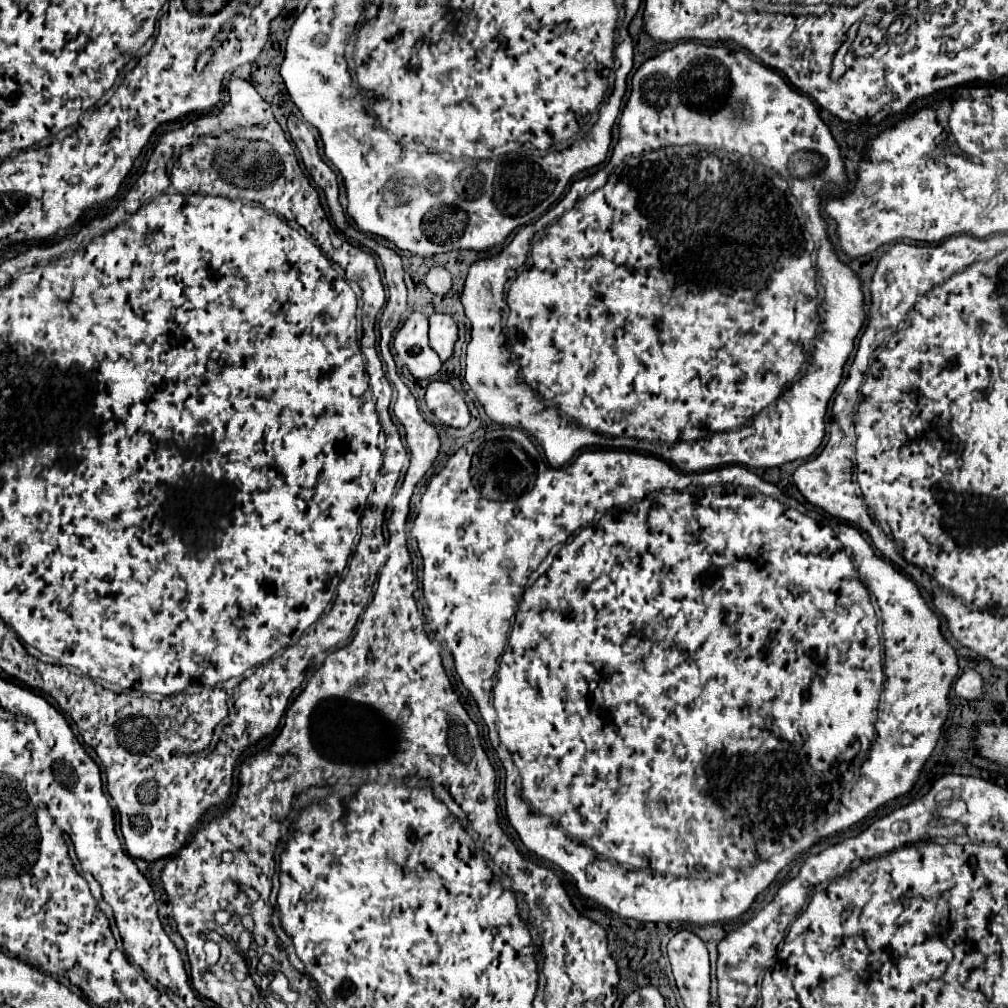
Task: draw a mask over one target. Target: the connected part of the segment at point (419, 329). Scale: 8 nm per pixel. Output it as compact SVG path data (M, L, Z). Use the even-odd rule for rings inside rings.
M413 313L401 331L395 335L393 347L403 361L405 367L409 367L411 375L417 381L431 379L439 373L441 361L435 355L435 351L429 347L427 341L427 317L421 313Z

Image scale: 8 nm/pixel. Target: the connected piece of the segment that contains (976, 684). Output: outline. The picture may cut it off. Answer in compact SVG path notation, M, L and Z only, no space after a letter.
M965 671L955 681L955 693L967 701L979 699L983 695L983 677L977 671Z

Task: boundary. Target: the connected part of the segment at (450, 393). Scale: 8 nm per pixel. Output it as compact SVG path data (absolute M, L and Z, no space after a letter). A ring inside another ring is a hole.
M443 381L429 383L425 393L425 403L433 415L437 415L449 427L467 427L469 425L469 409L463 397Z

